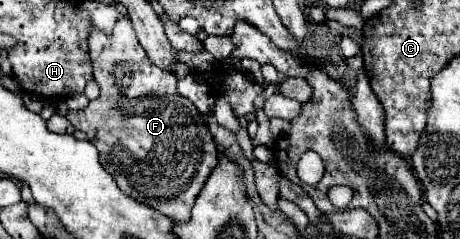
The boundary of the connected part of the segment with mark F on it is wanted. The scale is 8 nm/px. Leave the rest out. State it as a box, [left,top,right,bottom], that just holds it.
[69,16,217,222]

